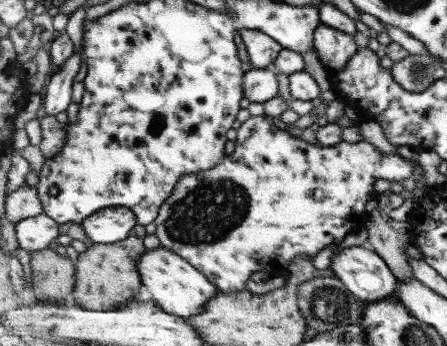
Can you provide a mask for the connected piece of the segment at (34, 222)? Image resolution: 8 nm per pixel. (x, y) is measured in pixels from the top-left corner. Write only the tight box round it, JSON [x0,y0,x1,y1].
[16,212,61,251]

